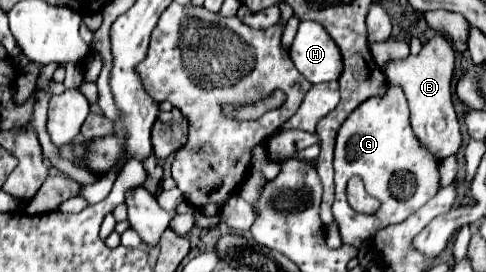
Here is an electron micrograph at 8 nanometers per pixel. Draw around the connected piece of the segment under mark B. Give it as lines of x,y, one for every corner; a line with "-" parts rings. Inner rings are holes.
436,33
432,39
426,41
426,45
422,47
418,55
394,59
382,67
386,81
400,85
406,93
406,99
410,105
410,121
412,121
412,129
416,137
420,139
422,145
426,145
440,159
454,155
462,145
462,131
456,119
452,91
450,91
450,81
454,75
454,61
456,57
454,57
452,43
444,35

